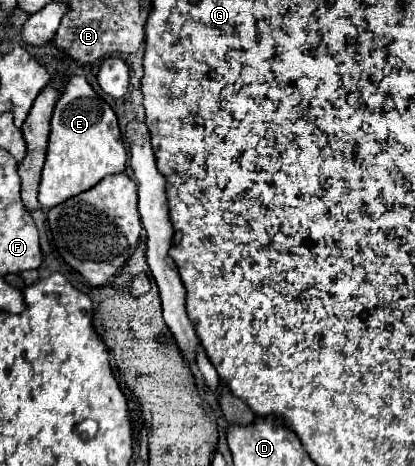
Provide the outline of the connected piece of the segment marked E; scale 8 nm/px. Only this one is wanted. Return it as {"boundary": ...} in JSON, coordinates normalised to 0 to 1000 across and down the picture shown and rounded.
{"boundary":[[[171,161],[123,255],[113,345],[94,397],[99,444],[123,448],[166,423],[219,406],[253,376],[296,371],[301,350],[306,324],[272,234],[219,191],[205,165]]]}

